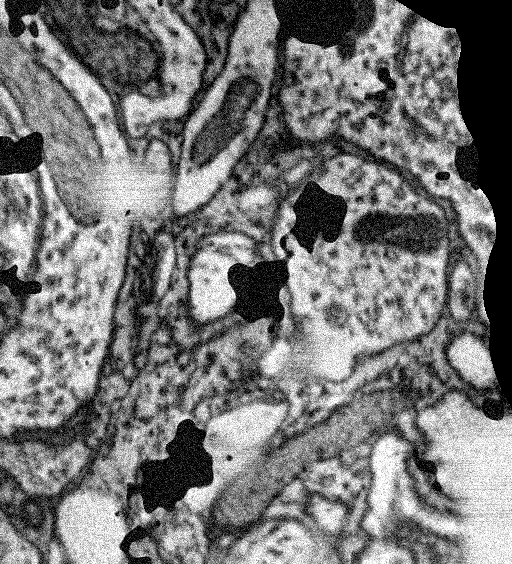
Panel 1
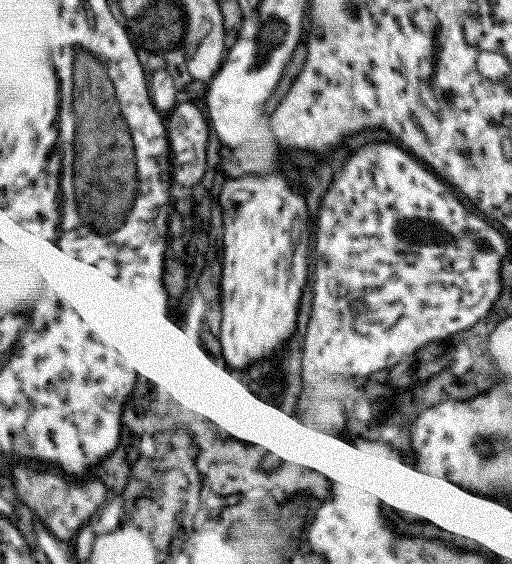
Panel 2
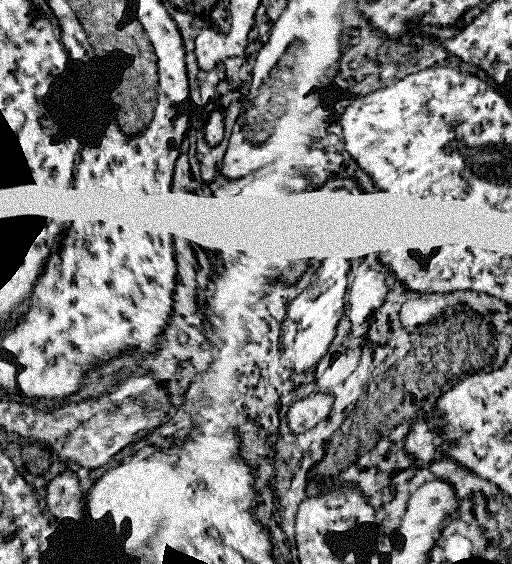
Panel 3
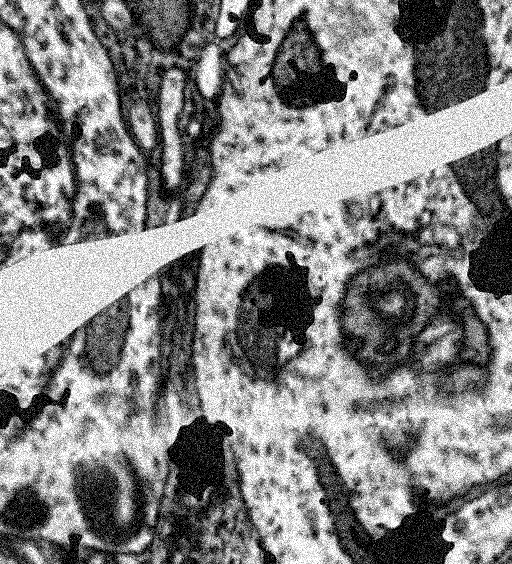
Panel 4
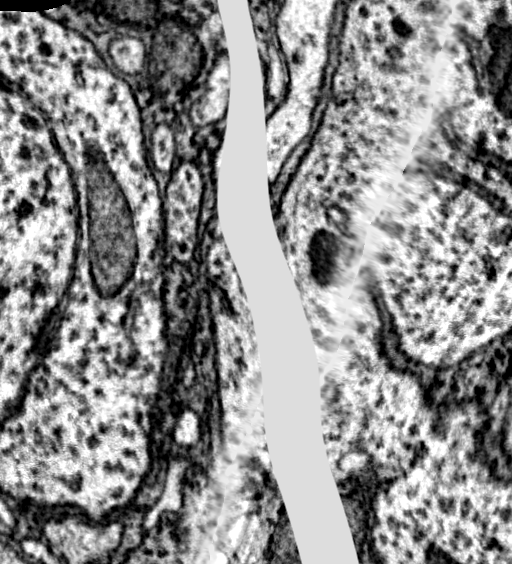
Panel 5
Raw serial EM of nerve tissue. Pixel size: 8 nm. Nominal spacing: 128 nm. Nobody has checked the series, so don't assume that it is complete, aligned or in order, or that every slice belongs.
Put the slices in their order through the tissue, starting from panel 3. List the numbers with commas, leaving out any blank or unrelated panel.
3, 1, 2, 5, 4

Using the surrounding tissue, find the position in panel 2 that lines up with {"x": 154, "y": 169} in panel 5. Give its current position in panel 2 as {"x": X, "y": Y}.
{"x": 158, "y": 114}

